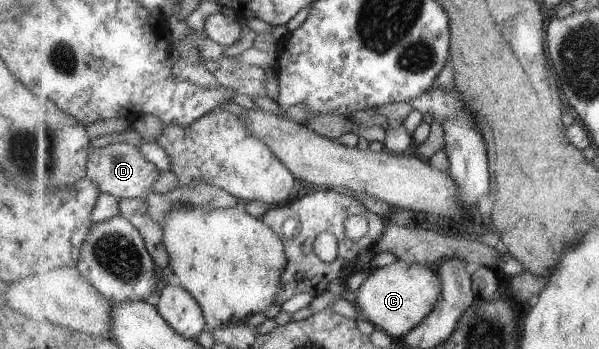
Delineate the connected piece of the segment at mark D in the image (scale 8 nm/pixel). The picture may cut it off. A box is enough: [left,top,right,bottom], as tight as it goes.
[87,142,161,199]

